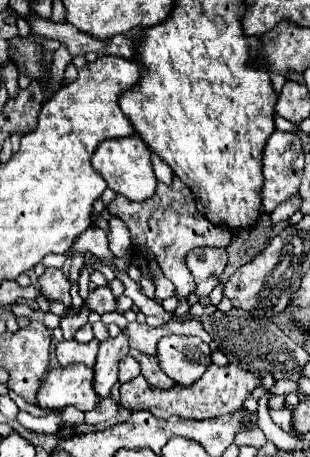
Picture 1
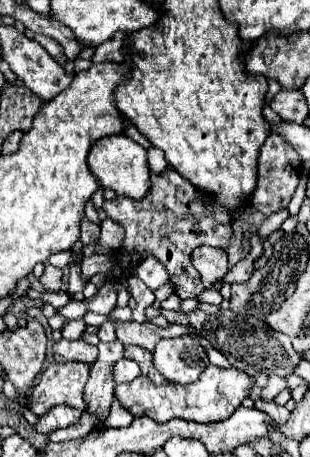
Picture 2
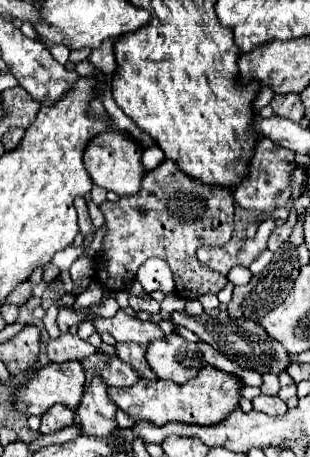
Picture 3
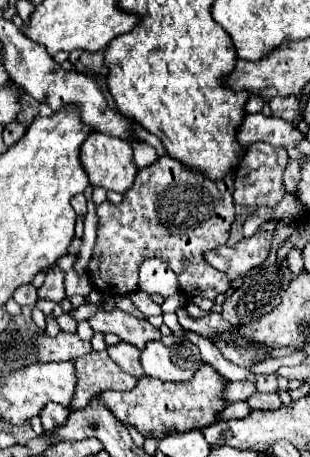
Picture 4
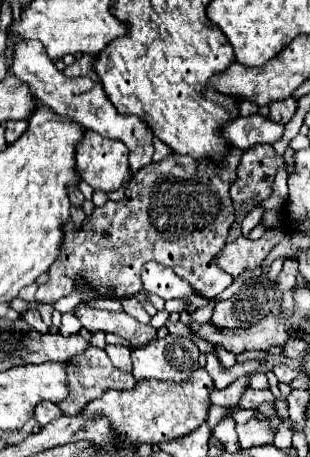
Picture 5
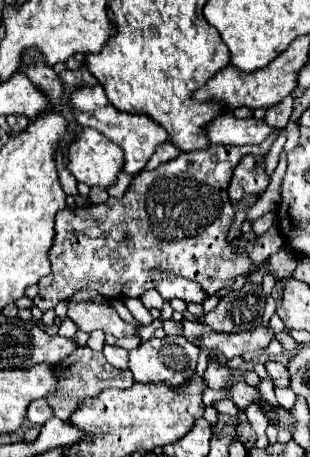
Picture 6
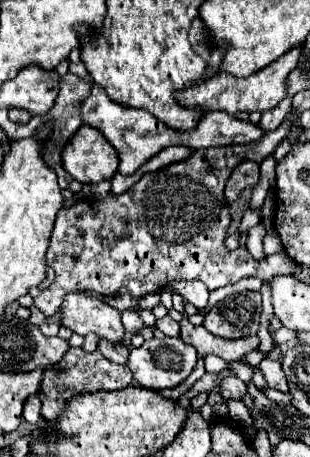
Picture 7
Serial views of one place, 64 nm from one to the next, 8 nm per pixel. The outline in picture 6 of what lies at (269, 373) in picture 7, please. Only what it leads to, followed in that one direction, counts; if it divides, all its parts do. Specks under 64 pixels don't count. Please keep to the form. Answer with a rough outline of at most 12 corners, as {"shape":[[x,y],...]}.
{"shape":[[266,362],[264,368],[276,388],[288,386],[288,370],[280,362]]}

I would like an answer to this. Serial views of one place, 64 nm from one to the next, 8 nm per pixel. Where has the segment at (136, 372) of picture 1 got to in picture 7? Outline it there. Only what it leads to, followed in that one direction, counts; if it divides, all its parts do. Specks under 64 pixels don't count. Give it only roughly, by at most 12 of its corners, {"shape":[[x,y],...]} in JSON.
{"shape":[[68,348],[42,374],[42,418],[66,400],[132,384],[126,366]]}

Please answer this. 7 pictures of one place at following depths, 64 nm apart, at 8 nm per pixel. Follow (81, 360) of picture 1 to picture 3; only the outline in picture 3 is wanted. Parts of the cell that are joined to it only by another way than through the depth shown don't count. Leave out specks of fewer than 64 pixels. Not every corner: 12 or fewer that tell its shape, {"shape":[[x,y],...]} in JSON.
{"shape":[[62,332],[44,342],[50,362],[84,360],[94,346]]}

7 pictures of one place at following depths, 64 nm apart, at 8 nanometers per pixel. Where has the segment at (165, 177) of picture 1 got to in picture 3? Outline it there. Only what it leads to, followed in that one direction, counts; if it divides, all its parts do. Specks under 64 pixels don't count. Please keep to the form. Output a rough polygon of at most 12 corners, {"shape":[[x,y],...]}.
{"shape":[[158,146],[142,148],[144,168],[152,170],[162,160]]}

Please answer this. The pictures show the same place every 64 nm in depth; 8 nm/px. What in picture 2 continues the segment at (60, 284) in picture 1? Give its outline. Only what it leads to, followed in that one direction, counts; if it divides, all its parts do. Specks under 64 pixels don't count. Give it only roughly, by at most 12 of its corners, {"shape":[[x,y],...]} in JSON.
{"shape":[[46,264],[40,282],[58,292],[62,270]]}

